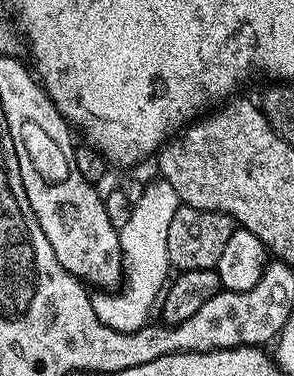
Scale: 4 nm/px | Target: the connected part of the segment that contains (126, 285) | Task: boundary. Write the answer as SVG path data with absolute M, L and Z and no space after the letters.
M154 178L131 206L128 221L119 228L119 255L122 256L123 282L117 291L96 291L91 294L92 311L106 328L117 332L135 332L147 326L152 307L167 286L171 266L168 261L168 230L182 202L166 179Z

